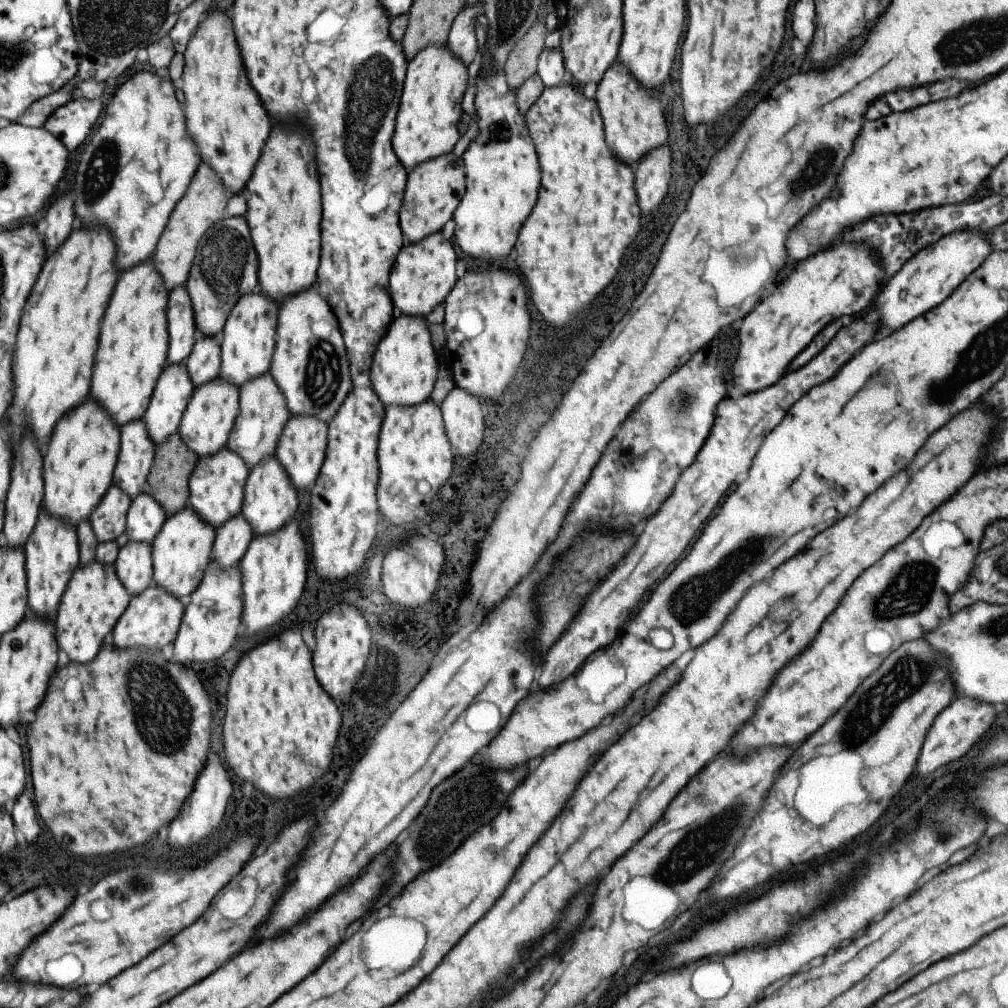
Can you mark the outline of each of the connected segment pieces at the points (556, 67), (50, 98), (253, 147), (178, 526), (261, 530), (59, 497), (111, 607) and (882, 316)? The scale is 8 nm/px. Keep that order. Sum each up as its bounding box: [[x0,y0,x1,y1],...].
[[536,27,565,87],[16,76,81,128],[180,10,269,196],[150,505,215,603],[241,455,297,535],[42,398,120,527],[54,560,130,662],[875,230,991,328]]

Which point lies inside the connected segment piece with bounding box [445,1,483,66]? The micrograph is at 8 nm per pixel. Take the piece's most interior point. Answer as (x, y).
(461, 41)

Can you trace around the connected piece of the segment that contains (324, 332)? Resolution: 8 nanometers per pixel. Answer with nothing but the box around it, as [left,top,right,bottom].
[268,286,352,424]

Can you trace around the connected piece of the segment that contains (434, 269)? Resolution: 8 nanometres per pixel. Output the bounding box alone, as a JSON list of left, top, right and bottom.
[389,231,457,318]

